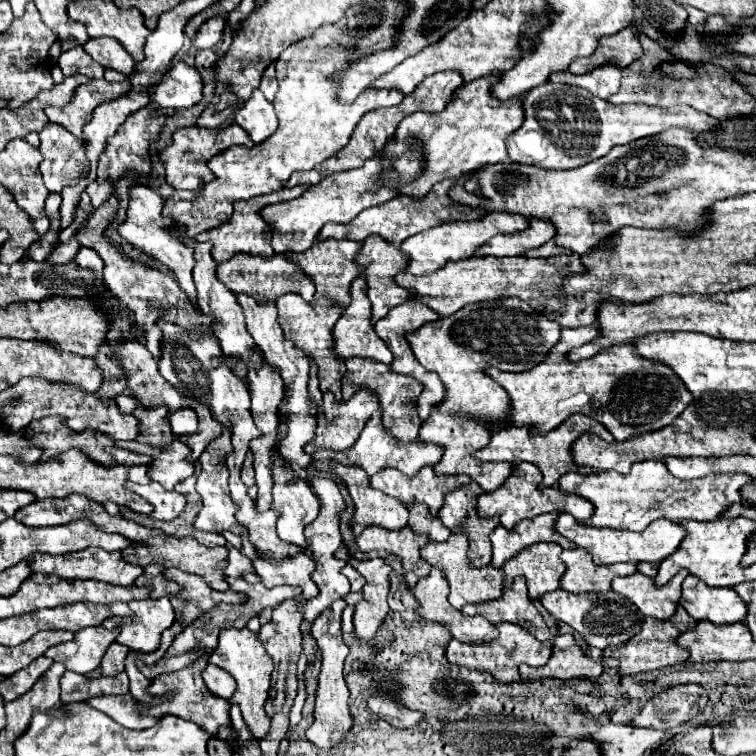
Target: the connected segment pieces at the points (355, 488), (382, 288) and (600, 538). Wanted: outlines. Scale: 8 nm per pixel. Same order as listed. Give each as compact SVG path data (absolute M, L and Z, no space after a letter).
M335 464L335 468L331 470L335 470L341 476L355 502L355 518L351 522L355 536L359 536L359 532L373 524L387 530L399 530L407 526L407 504L391 496L385 496L383 492L375 492L369 486L369 476L361 466Z
M371 234L363 242L363 252L359 254L359 264L363 264L363 272L367 276L367 286L369 286L367 296L373 304L373 320L371 322L377 322L379 318L383 318L393 306L399 306L399 304L411 300L411 292L407 292L405 288L401 288L395 282L395 276L407 266L407 254L401 248L395 248L393 244L389 244L381 236Z
M561 514L559 520L555 522L555 528L561 536L569 538L571 542L575 542L577 546L585 548L595 564L617 564L617 562L661 562L667 556L671 556L681 540L687 536L685 528L681 528L677 522L671 520L655 520L653 524L649 524L643 532L631 532L631 530L611 530L611 528L593 528L587 524L577 522L571 514Z

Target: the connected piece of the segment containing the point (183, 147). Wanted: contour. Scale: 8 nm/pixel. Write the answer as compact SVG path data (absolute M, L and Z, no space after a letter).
M231 124L231 128L225 128L225 130L207 130L199 126L179 128L173 134L173 144L161 152L161 160L167 172L167 182L177 190L195 190L199 186L199 180L205 180L205 182L215 180L215 174L207 168L207 162L213 156L225 152L233 144L251 146L251 140L247 140L247 132L243 132L243 128L239 128L237 124Z

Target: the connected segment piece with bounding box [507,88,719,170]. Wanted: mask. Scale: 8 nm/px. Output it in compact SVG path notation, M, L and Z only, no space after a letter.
M533 88L527 92L525 102L525 122L523 126L507 138L509 160L515 164L539 166L545 170L573 170L591 160L605 156L613 146L631 144L639 138L655 136L667 128L687 128L691 132L707 134L713 132L719 122L711 120L705 112L693 110L691 106L679 104L671 108L647 106L647 104L609 104L603 98L597 98L589 92L577 92L577 104L567 104L561 92Z

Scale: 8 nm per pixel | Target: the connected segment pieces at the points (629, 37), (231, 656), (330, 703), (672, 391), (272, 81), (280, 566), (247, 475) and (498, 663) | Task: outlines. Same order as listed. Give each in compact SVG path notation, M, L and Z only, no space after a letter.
M629 26L615 36L605 36L591 56L575 59L569 66L569 72L581 76L607 62L617 64L619 68L627 68L631 62L639 60L639 40L635 38L637 34L643 34L643 30Z
M243 628L243 630L223 630L219 634L219 644L217 644L215 652L209 656L209 664L219 666L221 670L229 672L235 678L237 686L235 686L235 692L229 698L229 702L241 708L243 720L245 720L249 732L253 734L253 740L261 740L269 732L269 716L265 712L265 704L269 700L273 660L265 652L257 634L247 630L247 628Z
M337 600L329 610L323 612L323 616L319 616L319 620L315 620L315 628L313 628L313 636L317 640L321 654L323 654L323 666L321 666L321 674L319 674L315 722L307 730L307 740L325 752L343 744L345 736L349 734L349 730L353 726L353 718L351 718L351 712L347 706L349 690L343 680L343 662L345 662L345 656L349 654L349 648L341 638L341 612L345 606L347 604L343 600Z
M599 326L563 328L561 342L535 368L519 374L487 368L487 374L503 384L511 396L511 420L515 426L531 426L535 434L547 434L571 414L585 414L601 422L619 442L655 432L671 424L693 400L683 380L661 362L637 354L631 344L615 346L615 352L599 352L589 360L571 362L567 354L599 336Z
M271 64L271 68L267 68L267 72L263 74L263 80L261 80L261 92L263 96L273 102L275 100L275 94L277 94L277 88L279 88L279 82L275 78L275 64Z
M257 556L253 560L255 572L265 580L265 586L279 586L279 584L289 584L289 586L301 586L303 594L301 596L317 596L317 586L311 580L311 574L315 570L315 562L305 556L289 556L279 562L271 562L267 556Z
M247 452L247 458L243 462L243 472L241 472L241 478L247 486L253 486L255 484L255 472L253 472L253 454Z
M503 622L497 624L499 628L499 638L485 642L485 644L465 644L459 640L451 640L447 646L447 660L451 664L457 666L467 666L471 670L487 670L495 676L495 680L509 684L509 682L519 682L521 674L519 674L519 664L529 664L529 666L543 666L547 664L553 644L551 642L539 642L533 634L529 634L525 628L521 628L519 624L511 624L511 622Z

